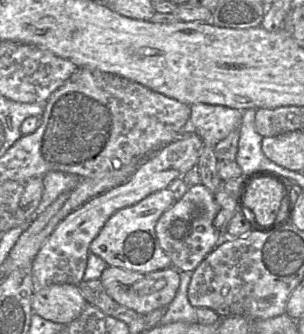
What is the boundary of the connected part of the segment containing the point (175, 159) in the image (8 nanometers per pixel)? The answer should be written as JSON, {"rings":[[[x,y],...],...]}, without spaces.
{"rings":[[[188,127],[178,139],[142,162],[127,181],[68,214],[49,235],[31,264],[33,292],[51,284],[78,285],[83,280],[87,266],[89,246],[107,220],[119,209],[132,206],[151,193],[168,188],[173,180],[186,174],[198,164],[203,145],[200,136]]]}

